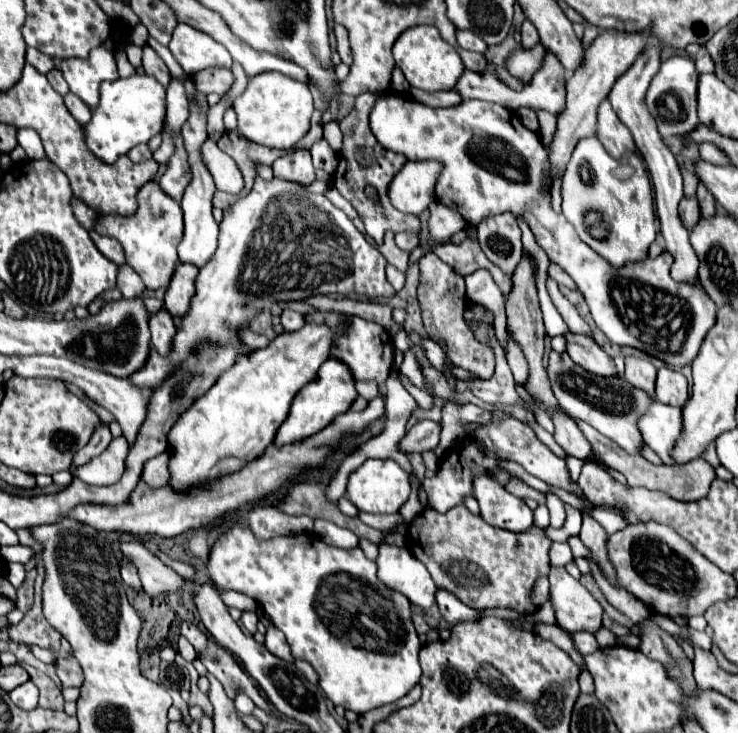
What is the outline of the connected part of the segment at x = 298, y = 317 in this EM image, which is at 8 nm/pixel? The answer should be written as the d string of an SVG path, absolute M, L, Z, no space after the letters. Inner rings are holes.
M284 309L282 325L284 325L284 331L298 331L304 325L304 315L290 311L290 309Z

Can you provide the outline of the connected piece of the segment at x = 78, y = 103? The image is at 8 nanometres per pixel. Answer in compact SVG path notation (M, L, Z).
M74 93L64 95L64 105L66 105L66 107L68 107L68 111L72 113L72 117L74 117L76 121L80 121L80 125L86 125L86 123L88 123L88 119L92 117L90 107L88 107L80 97L76 97Z

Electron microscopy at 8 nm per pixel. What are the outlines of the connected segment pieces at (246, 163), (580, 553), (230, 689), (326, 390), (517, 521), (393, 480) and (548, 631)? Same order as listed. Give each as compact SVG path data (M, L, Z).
M226 131L218 139L218 147L224 153L228 153L234 161L238 161L238 169L242 171L244 180L244 187L240 192L241 197L248 195L253 187L257 164L272 166L278 157L286 153L282 149L270 149L257 143L250 143L248 139L240 135L240 131Z
M572 536L567 540L567 542L572 550L572 554L574 558L590 559L597 565L603 578L607 580L606 575L604 574L603 570L601 569L599 564L596 562L596 560L593 558L590 550L584 544L582 544L581 540L579 539L579 536Z
M182 623L180 631L194 645L194 649L196 649L200 661L206 665L208 673L212 673L224 685L224 691L230 699L236 695L238 689L242 689L248 693L248 697L254 701L256 707L264 709L266 713L272 713L272 709L268 709L270 703L266 701L266 697L262 697L256 681L250 675L246 675L246 671L240 667L240 663L234 659L234 655L230 651L226 651L218 643L210 641L208 635L202 633L194 623Z
M330 357L326 363L322 363L318 375L314 381L310 381L292 401L292 409L288 419L282 423L282 427L276 433L274 443L276 445L288 445L288 443L296 443L302 441L318 431L322 431L324 427L328 427L334 417L346 413L350 409L350 405L356 401L358 391L354 387L354 375L352 371L338 359Z
M488 475L476 479L474 499L480 505L480 515L492 527L500 527L514 533L532 527L530 507L522 499L510 495L500 483L496 483L496 479L488 479Z
M368 459L350 475L346 489L346 497L358 507L358 511L366 513L398 513L398 509L408 501L408 495L408 473L392 459Z
M536 625L536 633L538 633L542 639L548 639L548 641L552 641L554 645L558 645L560 649L564 649L580 667L584 665L584 657L576 651L572 637L570 637L564 629L560 629L558 625Z

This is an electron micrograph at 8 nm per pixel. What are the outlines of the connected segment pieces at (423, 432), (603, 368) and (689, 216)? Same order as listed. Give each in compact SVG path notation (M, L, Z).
M418 421L398 443L398 449L404 455L424 453L436 449L440 441L440 423L434 421Z
M568 333L566 339L568 339L568 355L572 357L572 361L576 361L588 373L600 375L600 377L618 375L612 357L606 355L596 345L594 339L584 337L584 335L576 335L576 333Z
M684 197L680 201L680 219L688 231L696 225L696 221L700 221L700 205L698 205L696 197L692 197L692 199Z

